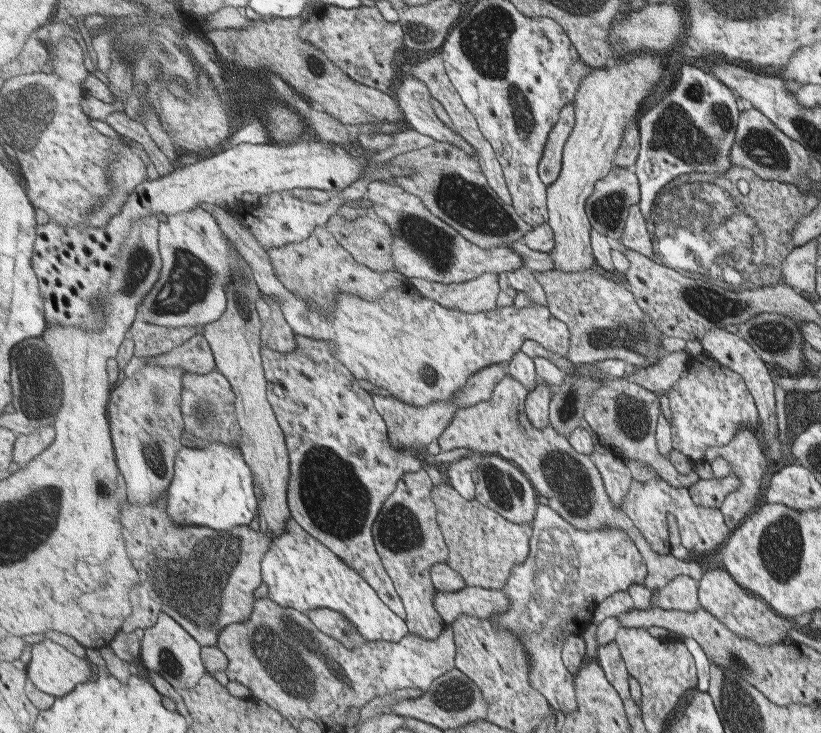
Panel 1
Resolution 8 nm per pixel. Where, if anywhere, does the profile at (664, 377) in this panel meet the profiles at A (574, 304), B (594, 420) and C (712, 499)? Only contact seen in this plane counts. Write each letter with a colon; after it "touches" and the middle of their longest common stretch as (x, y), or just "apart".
A: touches (650, 364)
B: touches (641, 385)
C: apart

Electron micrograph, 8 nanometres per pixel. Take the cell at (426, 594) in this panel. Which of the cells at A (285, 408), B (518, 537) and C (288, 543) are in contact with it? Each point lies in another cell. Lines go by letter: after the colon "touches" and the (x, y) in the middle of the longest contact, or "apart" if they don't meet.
A: touches (377, 549)
B: touches (433, 498)
C: touches (408, 626)

